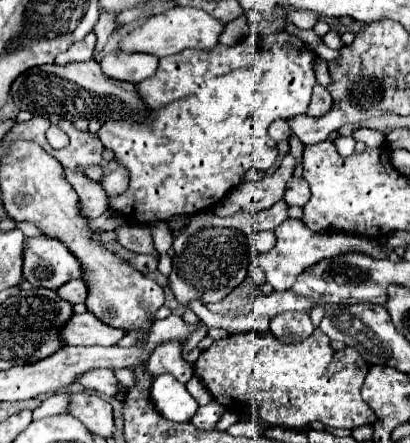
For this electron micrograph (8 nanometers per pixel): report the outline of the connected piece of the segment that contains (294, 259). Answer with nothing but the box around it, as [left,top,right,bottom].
[257,217,389,291]

